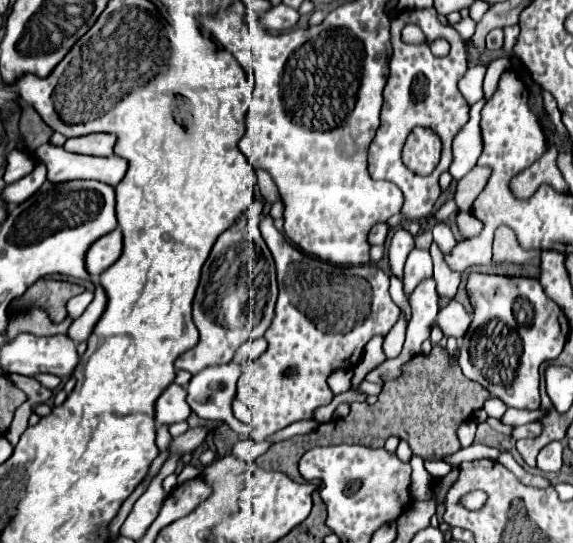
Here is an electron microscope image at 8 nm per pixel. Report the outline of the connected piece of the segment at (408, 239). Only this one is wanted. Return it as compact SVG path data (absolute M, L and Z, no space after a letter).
M400 228L394 232L392 240L390 240L390 248L388 248L388 256L390 256L390 266L392 266L392 274L402 278L402 268L406 262L406 256L410 254L410 250L414 248L414 236Z

